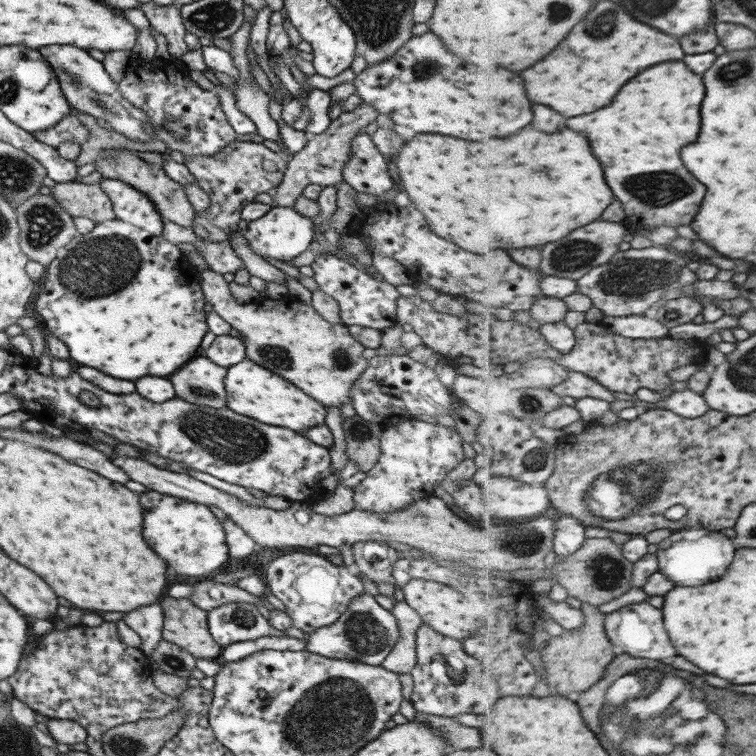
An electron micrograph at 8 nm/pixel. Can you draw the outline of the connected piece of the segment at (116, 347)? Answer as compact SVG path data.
M114 218L96 223L87 234L76 234L44 271L43 288L35 301L35 312L41 316L44 330L63 340L71 360L107 376L167 376L195 354L208 331L203 311L205 300L199 286L200 271L174 244L128 222Z

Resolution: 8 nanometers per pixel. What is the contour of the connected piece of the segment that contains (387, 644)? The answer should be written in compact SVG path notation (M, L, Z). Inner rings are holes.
M360 594L349 603L347 610L333 624L310 632L305 650L333 660L351 660L379 665L399 638L399 629L391 611L381 608L373 596Z

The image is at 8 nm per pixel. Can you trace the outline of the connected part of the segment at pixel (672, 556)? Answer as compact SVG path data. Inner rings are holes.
M689 528L663 539L658 545L657 553L660 571L669 576L669 580L675 576L673 582L677 582L677 586L701 586L723 576L731 566L737 550L736 544L729 536L710 532L705 528ZM699 574L703 574L703 578L699 578Z

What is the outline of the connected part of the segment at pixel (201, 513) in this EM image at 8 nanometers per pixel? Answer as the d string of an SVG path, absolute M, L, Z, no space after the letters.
M157 491L139 494L139 506L143 514L141 536L147 546L179 576L203 576L215 572L227 560L221 522L207 509L207 505L187 502L179 497Z

